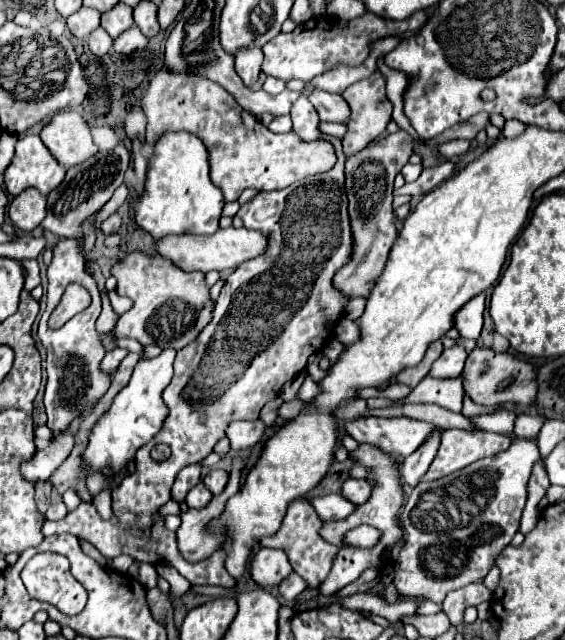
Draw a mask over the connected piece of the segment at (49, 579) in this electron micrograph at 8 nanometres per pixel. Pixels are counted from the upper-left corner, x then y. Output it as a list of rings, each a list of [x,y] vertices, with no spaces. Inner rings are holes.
[[[35,554],[23,568],[21,578],[31,598],[53,604],[67,616],[75,616],[85,608],[87,592],[79,586],[79,582],[75,582],[75,578],[71,578],[69,560],[61,554]]]

